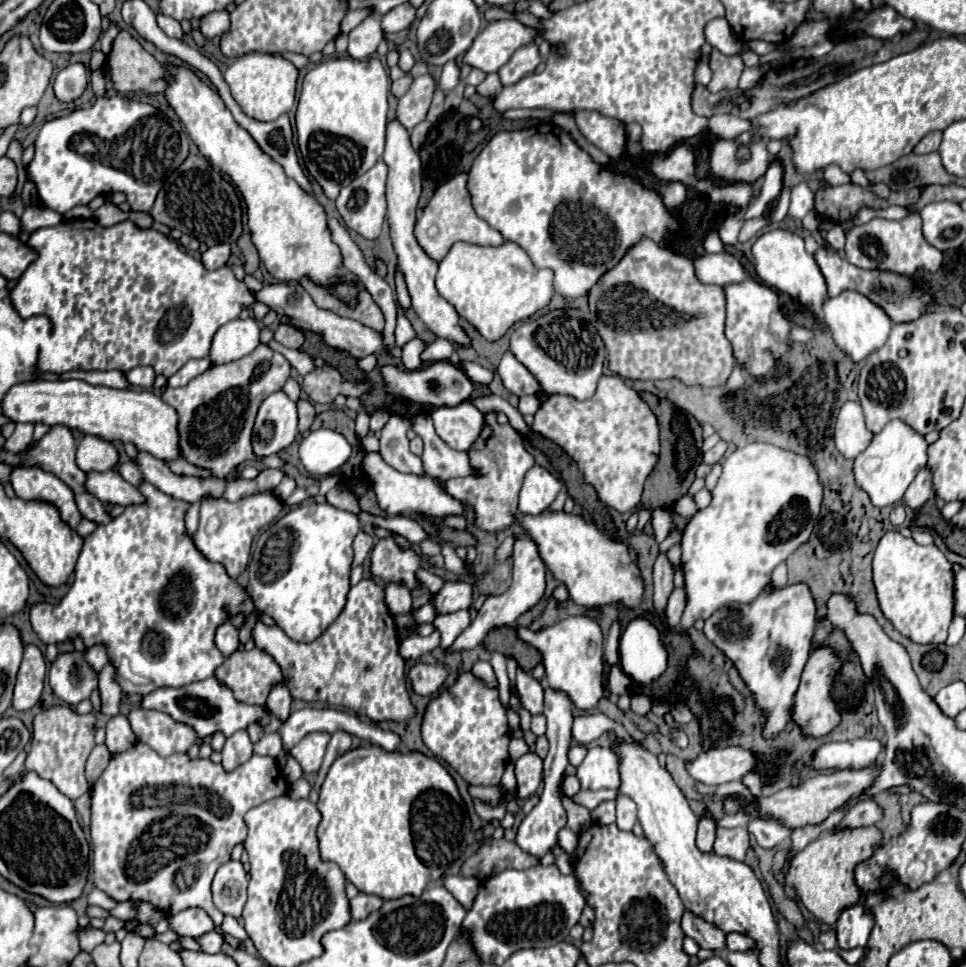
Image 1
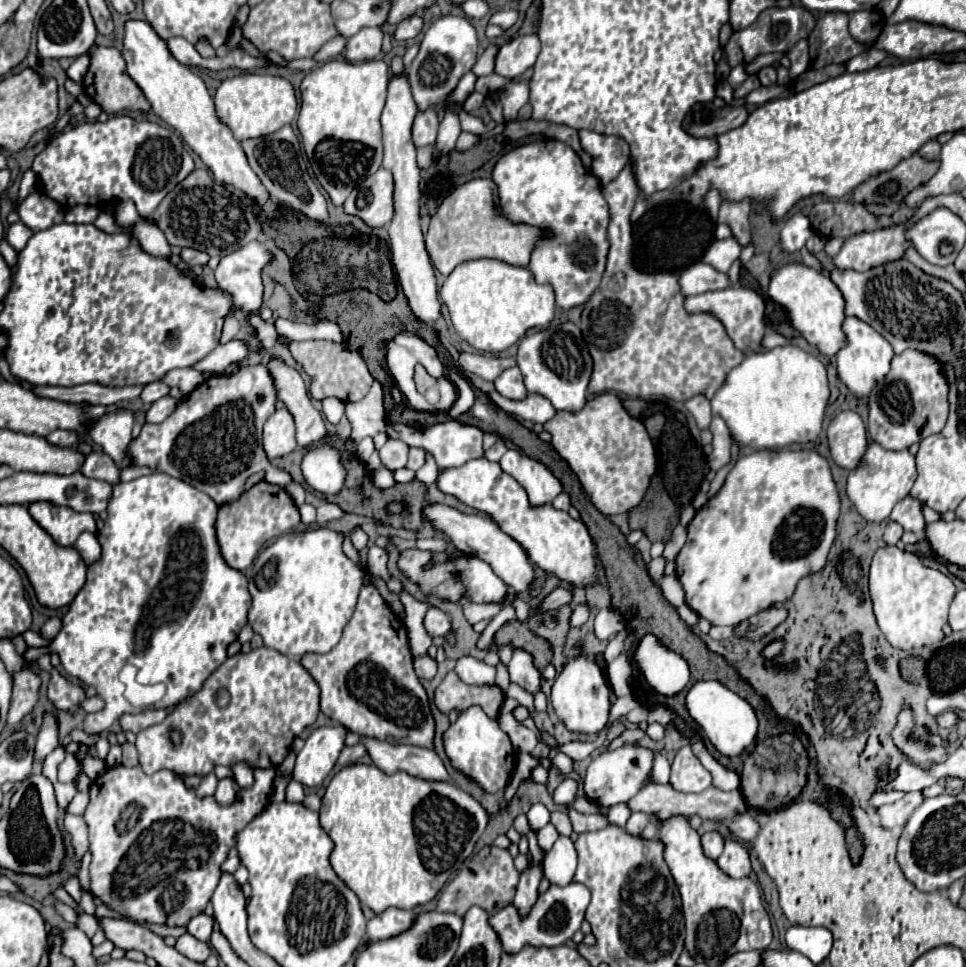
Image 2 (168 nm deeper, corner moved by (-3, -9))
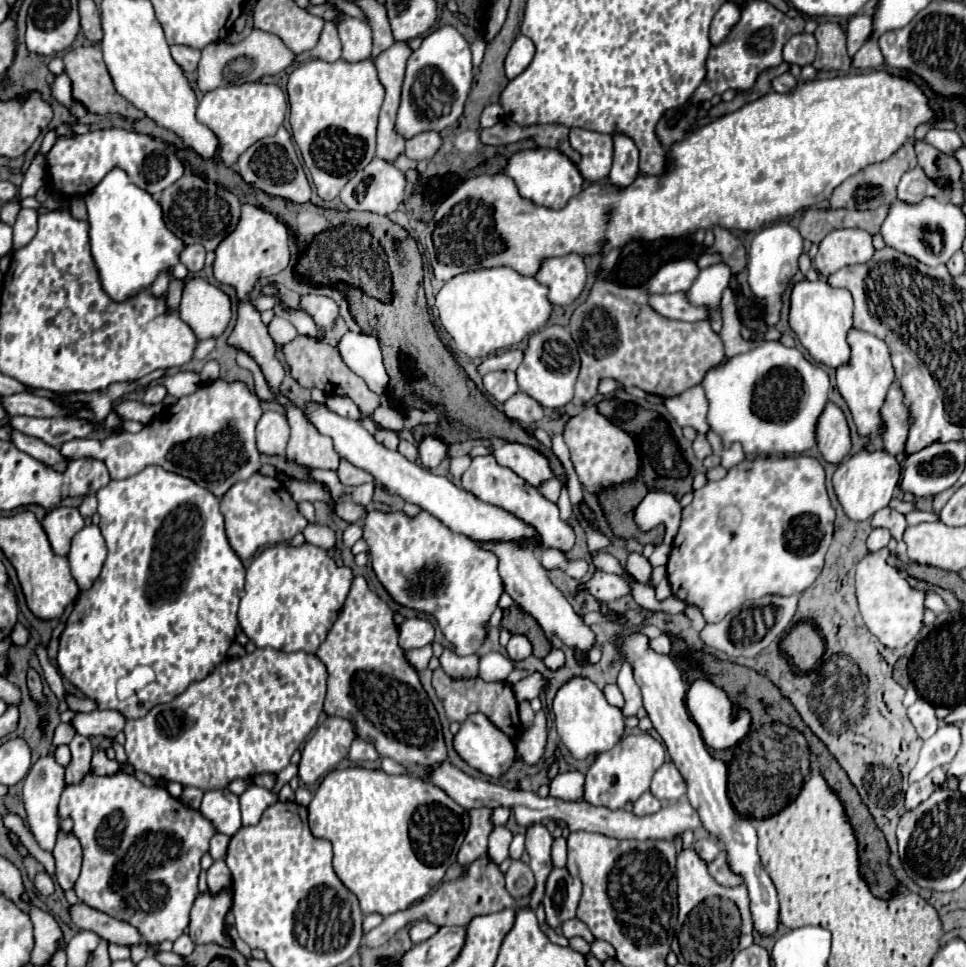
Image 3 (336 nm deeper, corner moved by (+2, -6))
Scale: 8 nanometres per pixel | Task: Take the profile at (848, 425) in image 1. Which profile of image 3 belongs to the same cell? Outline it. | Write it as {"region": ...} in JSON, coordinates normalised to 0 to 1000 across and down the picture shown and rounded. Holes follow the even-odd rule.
{"region":[[[861,416],[855,418],[851,430],[847,432],[845,453],[847,453],[847,465],[851,467],[855,478],[870,480],[880,469],[882,463],[880,443],[874,426],[865,418]]]}

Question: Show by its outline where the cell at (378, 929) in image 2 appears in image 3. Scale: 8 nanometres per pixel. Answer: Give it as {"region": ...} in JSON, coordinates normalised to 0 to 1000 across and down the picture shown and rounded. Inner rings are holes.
{"region":[[[433,951],[433,953],[427,953],[427,956],[422,958],[422,966],[424,966],[427,976],[445,970],[451,962],[453,962],[453,958],[451,958],[451,956],[445,956],[445,953],[441,953],[441,951]]]}

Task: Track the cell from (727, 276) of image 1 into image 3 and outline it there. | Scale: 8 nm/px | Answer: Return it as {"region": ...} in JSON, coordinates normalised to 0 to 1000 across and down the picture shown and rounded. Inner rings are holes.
{"region":[[[700,269],[685,275],[675,292],[673,302],[687,304],[687,302],[712,302],[712,296],[720,290],[720,283],[725,283],[725,277],[718,269]]]}

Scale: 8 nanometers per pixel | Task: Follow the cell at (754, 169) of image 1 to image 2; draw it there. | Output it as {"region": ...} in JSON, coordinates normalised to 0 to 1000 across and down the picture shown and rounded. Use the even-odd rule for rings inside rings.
{"region":[[[748,208],[746,216],[744,216],[744,231],[755,233],[759,245],[763,247],[763,251],[767,255],[773,255],[777,251],[775,218],[777,218],[777,210],[775,208],[767,208],[763,212],[759,212],[755,208]]]}

